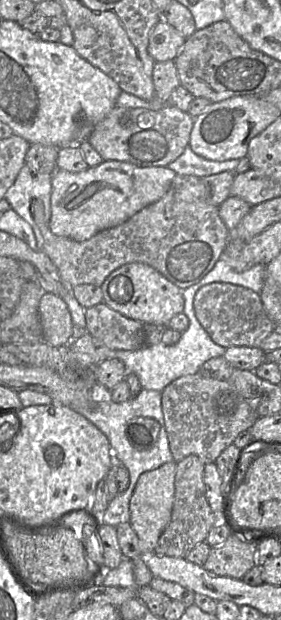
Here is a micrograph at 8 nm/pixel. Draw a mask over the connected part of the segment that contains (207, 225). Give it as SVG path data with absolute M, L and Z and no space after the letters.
M177 174L161 199L143 208L122 224L102 230L85 241L57 236L47 229L43 233L43 251L57 267L61 281L72 287L81 284L101 286L106 278L119 267L128 263L144 263L155 268L169 281L184 290L200 281L212 270L229 242L230 230L221 220L218 206L205 200L205 188L201 178Z

